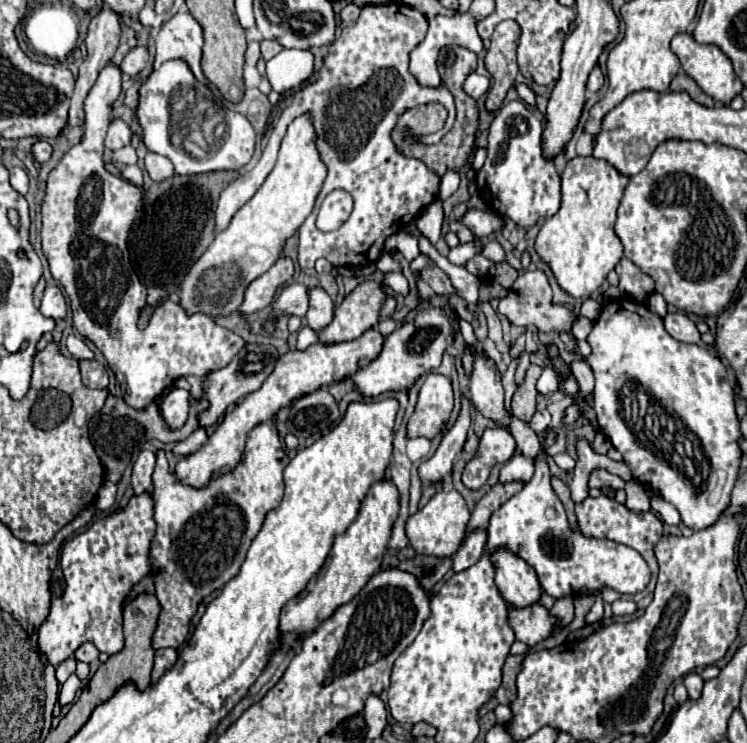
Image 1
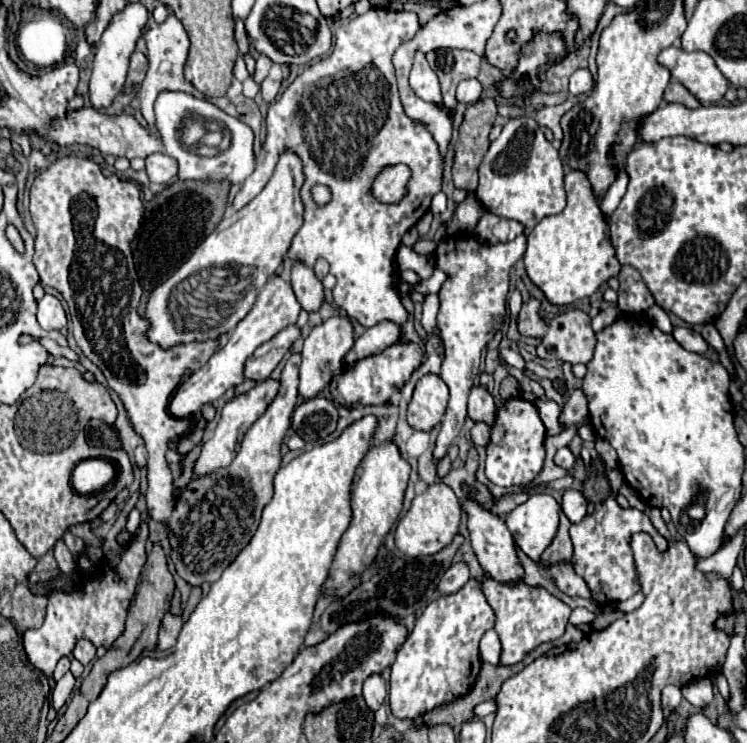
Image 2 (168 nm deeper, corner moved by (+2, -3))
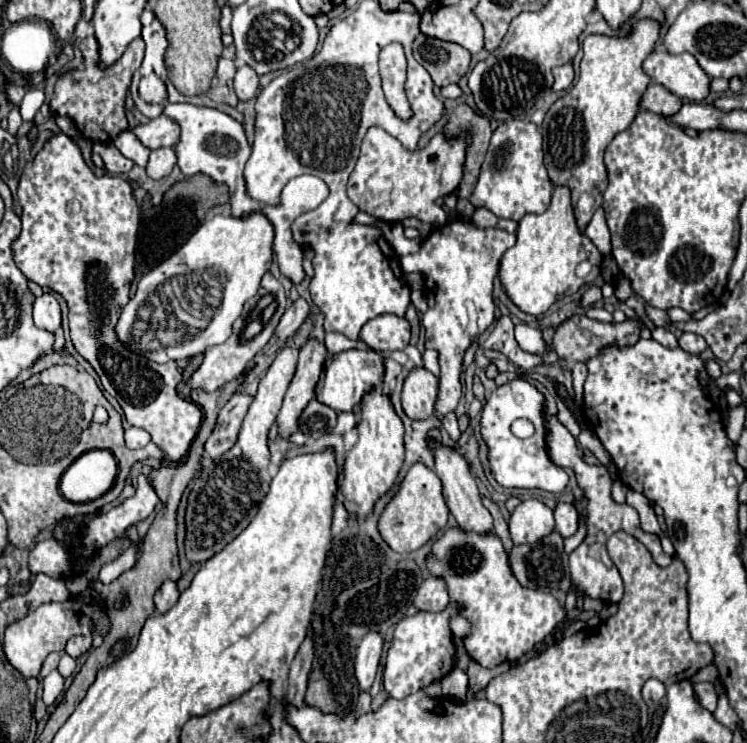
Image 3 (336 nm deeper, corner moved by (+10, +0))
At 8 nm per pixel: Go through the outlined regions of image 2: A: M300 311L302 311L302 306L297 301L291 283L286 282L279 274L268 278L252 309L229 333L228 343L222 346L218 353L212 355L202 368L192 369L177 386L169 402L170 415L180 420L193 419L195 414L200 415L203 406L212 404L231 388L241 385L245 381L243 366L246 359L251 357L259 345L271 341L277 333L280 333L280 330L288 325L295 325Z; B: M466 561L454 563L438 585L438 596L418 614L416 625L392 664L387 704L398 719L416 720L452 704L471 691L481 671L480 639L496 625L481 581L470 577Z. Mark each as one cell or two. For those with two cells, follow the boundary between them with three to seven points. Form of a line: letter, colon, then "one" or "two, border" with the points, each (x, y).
A: one
B: two, border (470, 577), (454, 592), (439, 594)

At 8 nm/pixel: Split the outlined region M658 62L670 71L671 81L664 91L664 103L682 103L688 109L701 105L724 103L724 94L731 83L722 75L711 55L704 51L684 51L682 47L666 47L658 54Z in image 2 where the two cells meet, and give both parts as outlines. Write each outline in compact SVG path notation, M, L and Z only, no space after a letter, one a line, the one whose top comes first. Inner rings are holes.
M671 46L657 58L670 71L671 78L682 83L702 105L724 103L724 94L731 83L722 75L711 55Z
M671 79L668 87L664 91L664 103L682 103L688 109L699 109L701 102L677 80Z

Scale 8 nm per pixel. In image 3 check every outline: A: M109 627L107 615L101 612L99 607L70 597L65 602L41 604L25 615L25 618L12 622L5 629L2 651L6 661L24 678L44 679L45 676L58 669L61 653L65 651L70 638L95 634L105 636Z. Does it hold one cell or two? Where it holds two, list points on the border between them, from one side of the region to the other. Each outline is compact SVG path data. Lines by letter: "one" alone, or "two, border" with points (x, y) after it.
A: two, border (60, 653), (52, 651), (43, 660), (38, 676)

